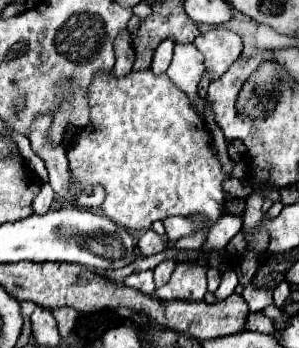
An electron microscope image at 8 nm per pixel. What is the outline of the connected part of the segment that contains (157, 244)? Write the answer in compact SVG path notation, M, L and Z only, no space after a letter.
M150 229L150 231L144 231L142 237L138 239L138 249L140 249L142 255L148 257L148 255L156 255L156 253L164 251L166 249L166 243L164 243L164 239L158 233L154 233Z

